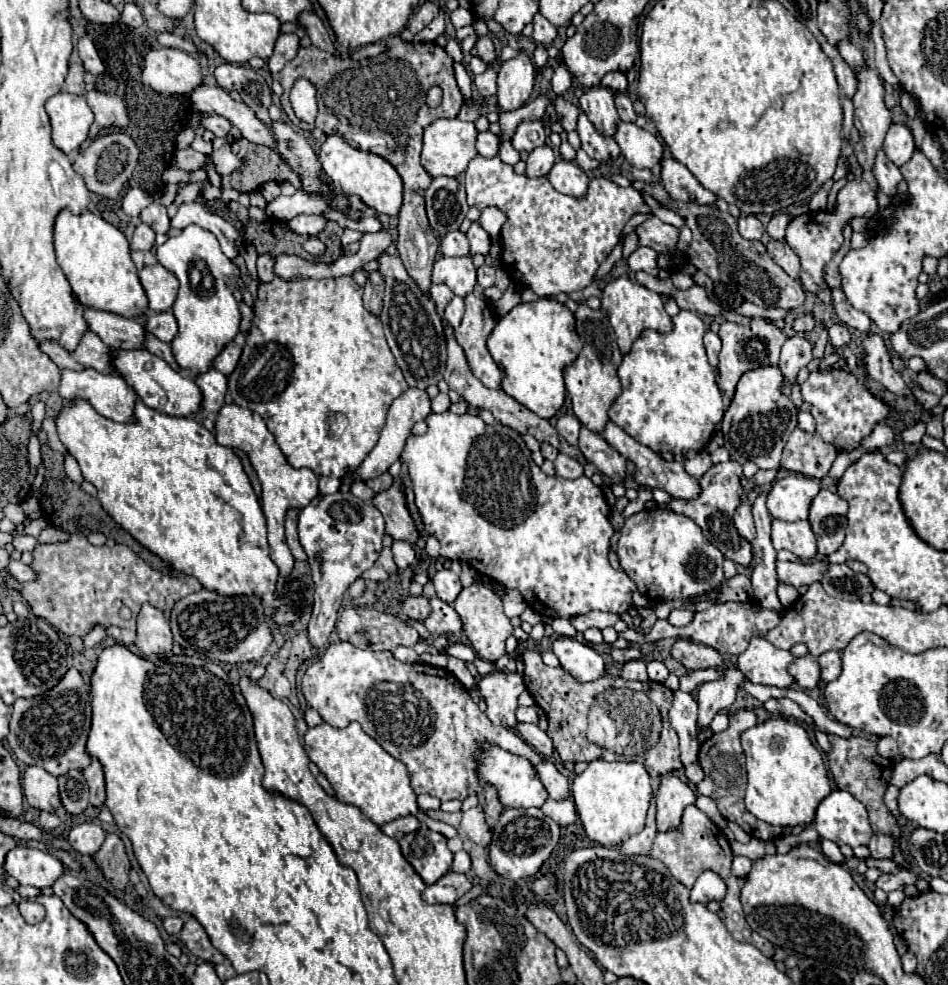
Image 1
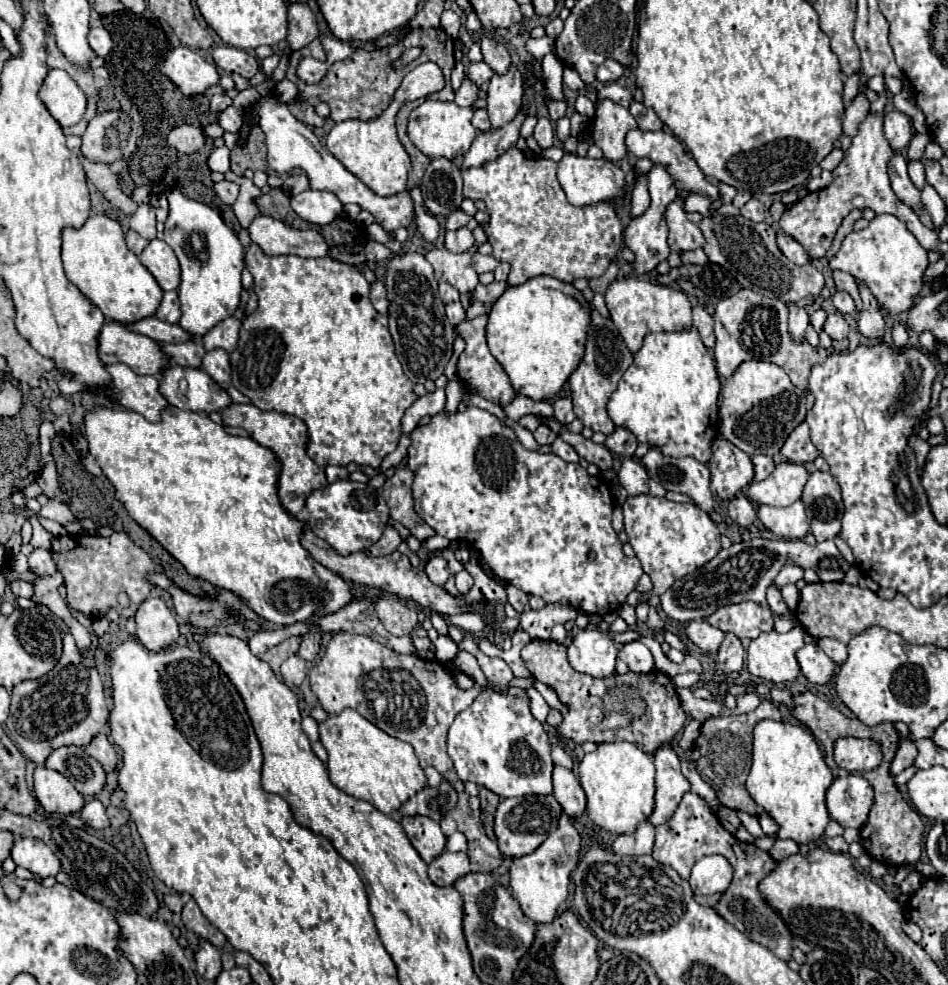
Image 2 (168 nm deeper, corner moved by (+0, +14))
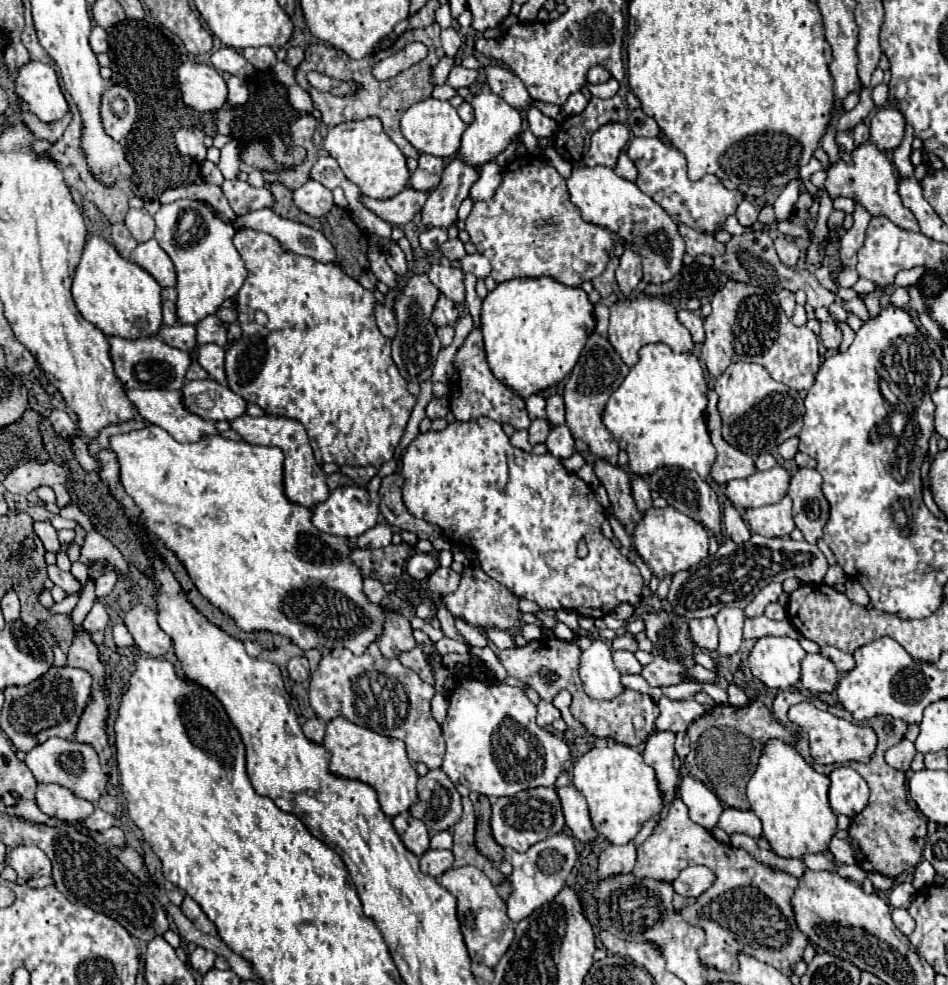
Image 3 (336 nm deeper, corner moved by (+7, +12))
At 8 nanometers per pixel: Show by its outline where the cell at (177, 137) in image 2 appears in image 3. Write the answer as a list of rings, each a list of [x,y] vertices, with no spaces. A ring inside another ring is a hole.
[[[182,127],[176,135],[176,147],[182,155],[190,155],[198,161],[206,159],[206,147],[204,147],[204,133],[196,127]]]

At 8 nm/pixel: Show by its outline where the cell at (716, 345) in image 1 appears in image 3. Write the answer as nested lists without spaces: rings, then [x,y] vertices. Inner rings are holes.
[[[678,311],[678,321],[690,331],[694,343],[702,343],[704,341],[704,327],[702,327],[702,317],[694,311]]]

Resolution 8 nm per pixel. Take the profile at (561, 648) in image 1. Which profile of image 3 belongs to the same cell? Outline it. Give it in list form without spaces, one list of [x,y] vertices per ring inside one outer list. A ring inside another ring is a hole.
[[[602,639],[592,641],[580,659],[580,679],[592,699],[614,699],[624,691],[620,673],[612,663],[612,651]]]

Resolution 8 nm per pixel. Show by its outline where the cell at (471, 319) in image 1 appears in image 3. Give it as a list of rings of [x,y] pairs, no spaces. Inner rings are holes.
[[[472,329],[472,333],[466,337],[464,345],[458,349],[458,353],[454,357],[454,369],[456,369],[456,373],[454,373],[454,387],[450,393],[450,411],[454,413],[454,417],[458,421],[470,421],[480,415],[486,415],[502,424],[510,423],[514,429],[530,427],[532,421],[528,419],[524,399],[492,375],[492,371],[486,363],[482,333],[478,329]]]

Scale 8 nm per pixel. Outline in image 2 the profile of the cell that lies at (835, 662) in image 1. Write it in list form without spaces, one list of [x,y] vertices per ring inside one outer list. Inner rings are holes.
[[[819,639],[817,645],[837,663],[841,665],[845,659],[847,659],[847,645],[837,641],[837,639]]]

